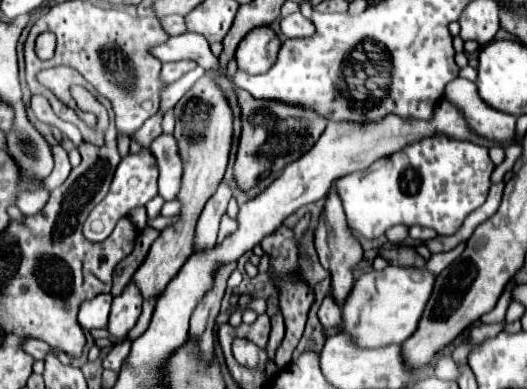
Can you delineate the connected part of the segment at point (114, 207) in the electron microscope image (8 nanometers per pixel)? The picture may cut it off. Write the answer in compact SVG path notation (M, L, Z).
M142 147L140 153L128 153L126 157L122 157L116 169L108 197L90 211L88 219L82 224L84 237L95 243L104 241L112 233L122 215L128 215L136 207L144 207L156 195L158 195L158 163L152 151L148 147Z

